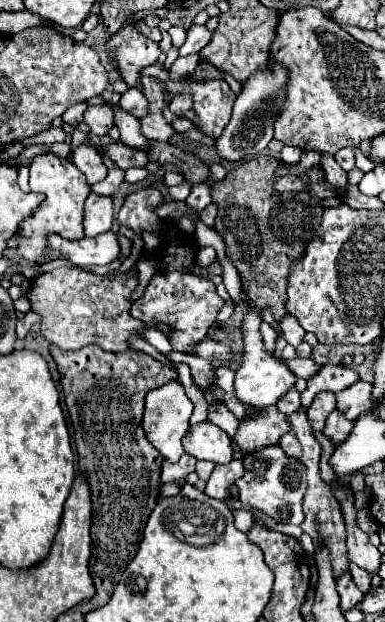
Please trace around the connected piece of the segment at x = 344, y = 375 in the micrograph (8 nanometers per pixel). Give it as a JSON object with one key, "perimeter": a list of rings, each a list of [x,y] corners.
{"perimeter":[[[332,365],[332,367],[322,367],[320,373],[310,379],[306,383],[306,389],[302,391],[302,405],[308,407],[312,403],[312,397],[318,395],[320,391],[340,391],[340,389],[346,389],[348,385],[356,383],[360,377],[358,373],[352,369],[352,367],[340,367],[340,365]]]}

